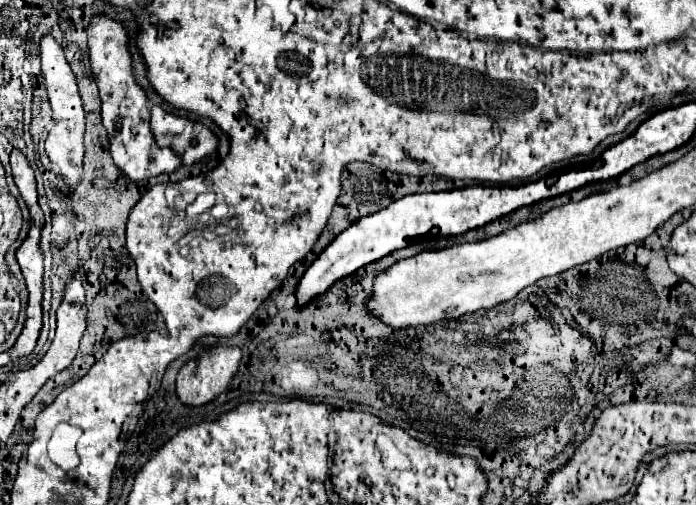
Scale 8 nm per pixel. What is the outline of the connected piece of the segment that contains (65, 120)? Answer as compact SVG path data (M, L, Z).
M44 35L42 41L40 41L40 69L42 69L44 87L48 91L48 101L50 101L52 119L54 119L54 127L50 129L48 139L46 139L46 153L48 153L50 161L60 167L60 173L64 175L68 187L74 189L76 183L82 177L84 109L82 109L76 77L74 77L68 61L64 57L64 49L62 49L62 45L52 35Z

